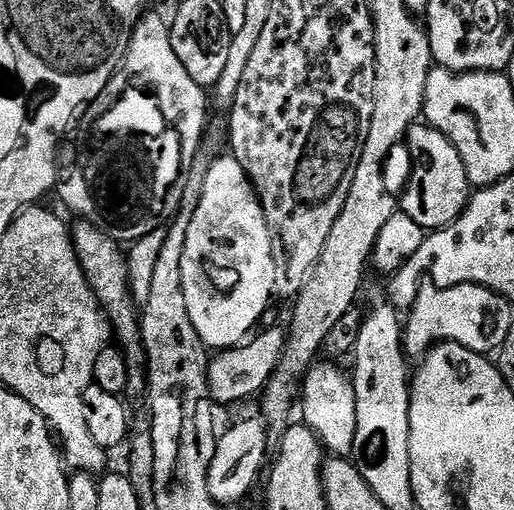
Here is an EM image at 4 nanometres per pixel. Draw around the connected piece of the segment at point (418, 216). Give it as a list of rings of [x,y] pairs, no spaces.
[[[417,124],[408,130],[406,147],[412,157],[412,175],[408,178],[408,191],[402,198],[402,210],[425,232],[444,230],[454,224],[467,209],[474,187],[466,176],[466,164],[458,156],[458,148],[442,136],[434,127]]]

